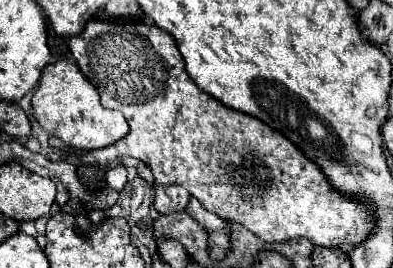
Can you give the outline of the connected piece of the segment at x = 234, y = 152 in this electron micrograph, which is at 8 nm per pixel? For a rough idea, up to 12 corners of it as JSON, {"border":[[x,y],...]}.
{"border":[[145,21],[69,37],[121,155],[267,243],[359,245],[367,205],[203,93]]}

